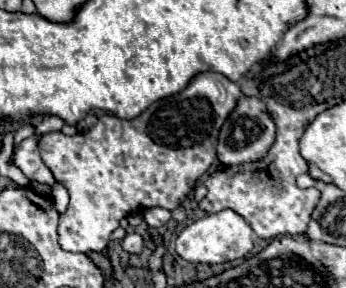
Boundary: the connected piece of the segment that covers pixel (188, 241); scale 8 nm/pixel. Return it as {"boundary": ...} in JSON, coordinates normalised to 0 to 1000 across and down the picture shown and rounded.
{"boundary":[[[653,722],[624,743],[601,743],[590,757],[566,764],[561,778],[538,785],[509,826],[509,875],[538,910],[561,910],[561,917],[578,917],[578,910],[584,917],[647,917],[647,910],[705,896],[734,861],[728,813],[734,806],[717,785],[717,771],[676,729]]]}

